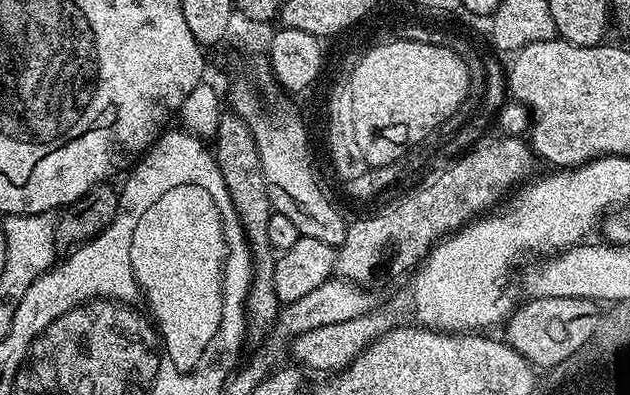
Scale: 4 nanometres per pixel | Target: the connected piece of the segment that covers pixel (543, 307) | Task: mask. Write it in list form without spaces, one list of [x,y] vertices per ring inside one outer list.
[[[537,296],[514,309],[505,321],[507,328],[506,343],[517,350],[533,366],[548,370],[574,356],[589,340],[589,335],[599,323],[600,317],[595,314],[596,301],[581,298],[545,298]]]

